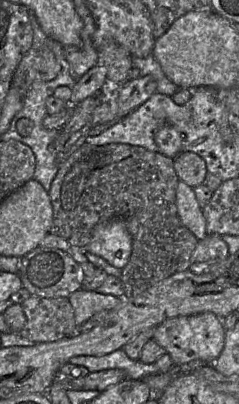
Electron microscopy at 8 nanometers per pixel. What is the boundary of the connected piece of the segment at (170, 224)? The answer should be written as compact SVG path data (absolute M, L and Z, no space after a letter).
M85 142L60 164L52 181L49 196L53 219L49 234L64 238L72 246L84 248L100 222L123 218L132 236L132 253L127 265L122 269L123 299L134 298L173 274L189 270L190 258L198 239L182 224L178 216L176 191L179 181L174 169L174 159L160 152L123 143L95 146Z

